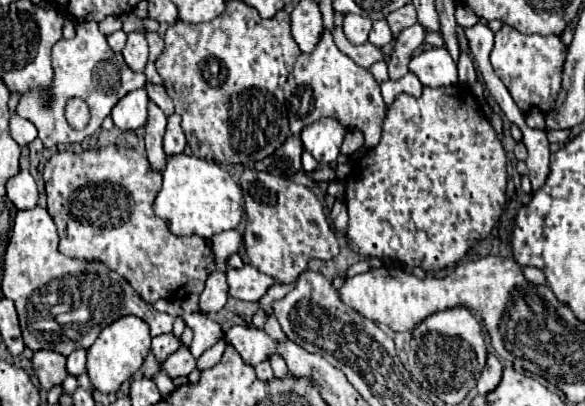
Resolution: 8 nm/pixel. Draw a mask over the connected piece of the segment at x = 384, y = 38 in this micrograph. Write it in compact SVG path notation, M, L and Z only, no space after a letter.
M386 20L374 22L374 26L372 26L370 34L368 34L368 42L378 46L378 48L382 48L388 42L392 42L392 32L390 32L390 26L388 26Z

